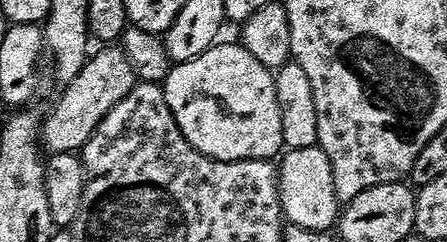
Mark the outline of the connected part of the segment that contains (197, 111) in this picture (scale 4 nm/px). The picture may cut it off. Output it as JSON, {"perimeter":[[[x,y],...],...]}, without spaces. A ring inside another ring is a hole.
{"perimeter":[[[219,42],[194,60],[174,64],[165,78],[164,91],[166,104],[176,118],[178,128],[187,142],[200,154],[224,162],[273,161],[283,151],[282,115],[278,104],[280,92],[276,87],[275,73],[260,62],[256,62],[256,58],[252,58],[252,54],[248,54],[248,50],[243,48],[241,43]]]}

